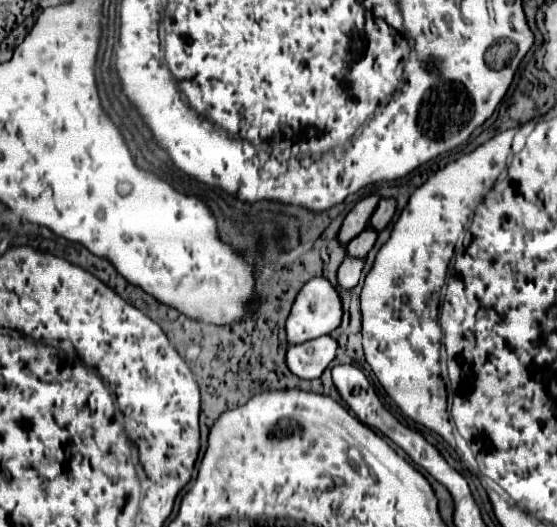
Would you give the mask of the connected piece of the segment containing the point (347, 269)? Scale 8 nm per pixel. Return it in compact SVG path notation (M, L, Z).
M345 256L345 260L339 266L339 272L337 272L339 286L341 288L353 288L359 282L359 276L361 276L363 266L365 266L365 260L363 258Z

